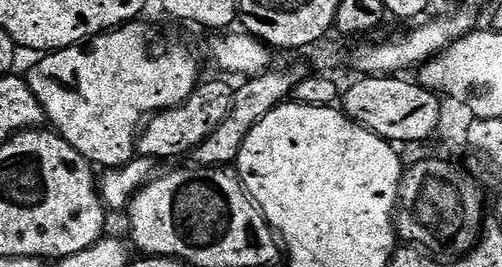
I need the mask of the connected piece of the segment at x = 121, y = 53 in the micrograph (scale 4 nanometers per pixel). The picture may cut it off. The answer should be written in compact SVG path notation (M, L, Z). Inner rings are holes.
M139 20L129 22L106 34L98 34L86 44L44 53L40 57L43 59L32 68L31 75L26 75L25 78L43 109L46 121L52 122L50 125L59 137L77 148L77 152L81 152L81 156L85 156L96 167L126 166L136 157L137 135L144 119L158 114L160 110L180 106L201 82L195 58L189 51L171 46L168 50L155 54L151 47L151 34L141 23Z

